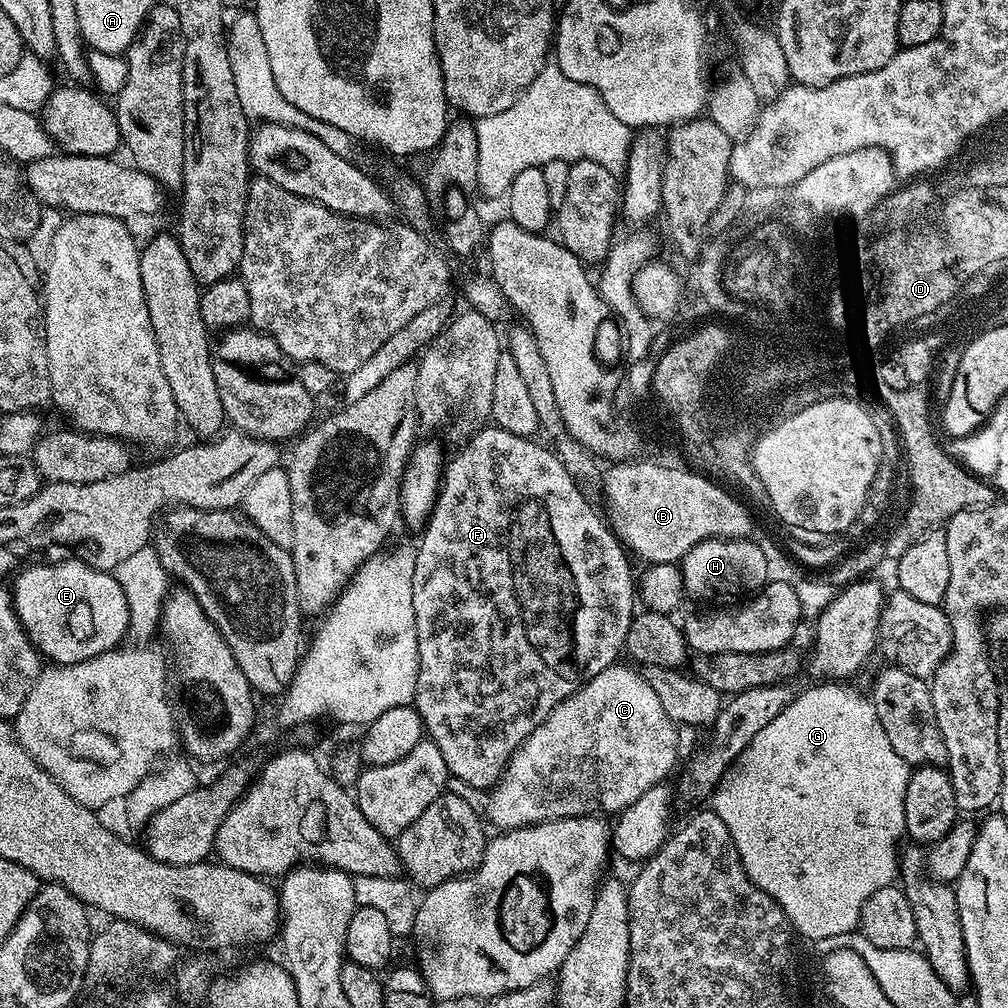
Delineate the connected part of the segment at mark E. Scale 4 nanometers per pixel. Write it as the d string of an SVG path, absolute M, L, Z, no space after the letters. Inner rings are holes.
M79 558L21 567L11 581L10 593L24 633L41 657L53 665L77 664L110 652L128 635L122 586L112 572L100 572Z

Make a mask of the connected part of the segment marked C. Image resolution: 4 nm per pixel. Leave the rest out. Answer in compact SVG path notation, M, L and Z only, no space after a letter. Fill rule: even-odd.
M617 662L611 664L606 670L602 670L602 674L590 678L574 695L567 696L544 719L542 726L538 726L525 738L522 746L516 748L516 751L508 759L508 765L504 767L503 776L492 785L490 791L487 793L487 796L489 795L488 816L497 824L497 829L525 828L527 824L540 824L543 820L561 820L562 818L570 818L571 816L592 818L597 815L595 812L613 812L613 814L619 814L634 802L638 802L638 798L642 794L646 794L646 790L650 790L656 784L665 783L669 779L667 776L670 775L669 777L671 777L673 775L674 769L677 767L676 747L680 744L679 738L676 737L678 726L668 717L666 710L662 710L662 702L658 702L658 694L654 694L654 690L650 687L650 682L646 682L646 678L635 667L632 668L627 668L624 662Z

